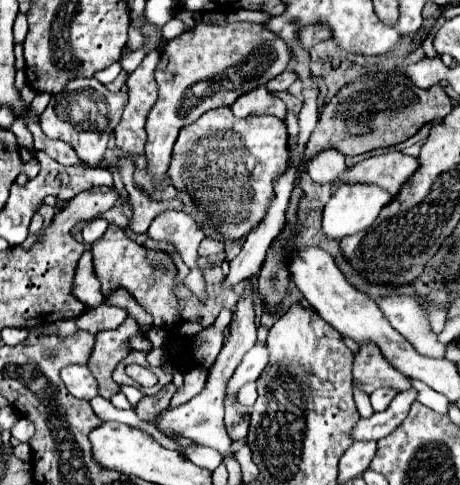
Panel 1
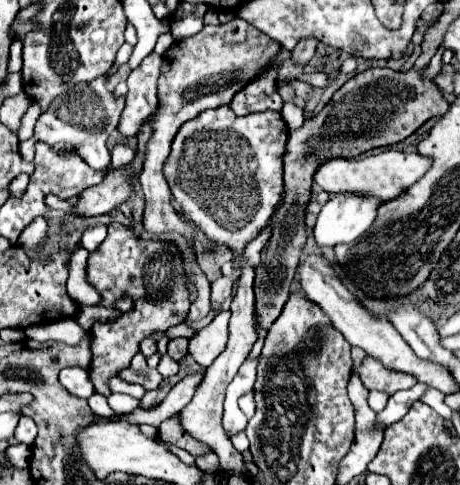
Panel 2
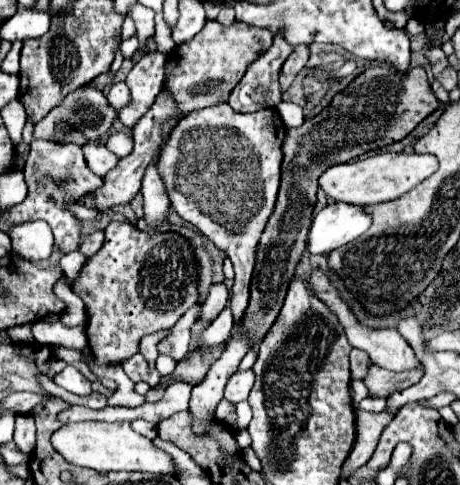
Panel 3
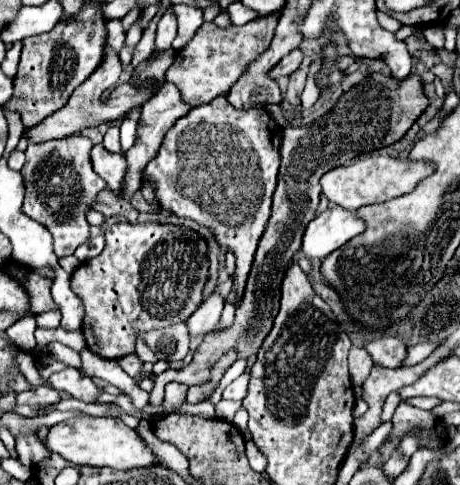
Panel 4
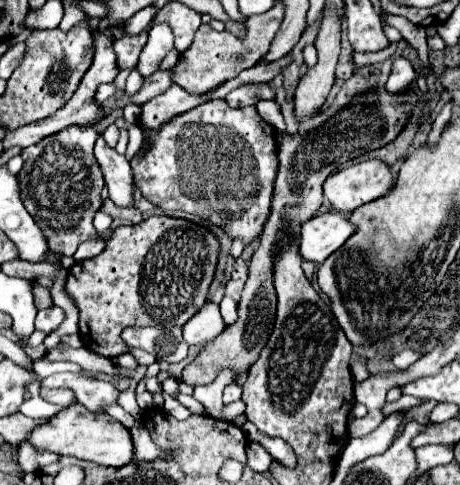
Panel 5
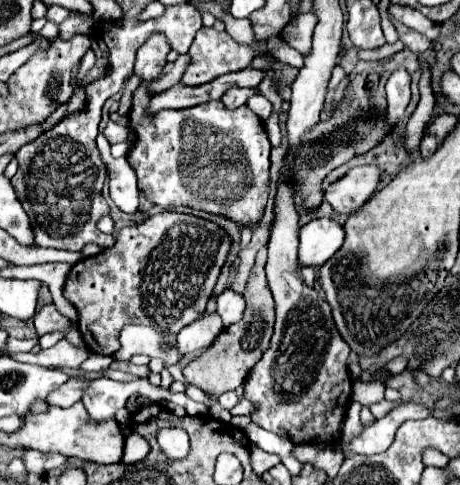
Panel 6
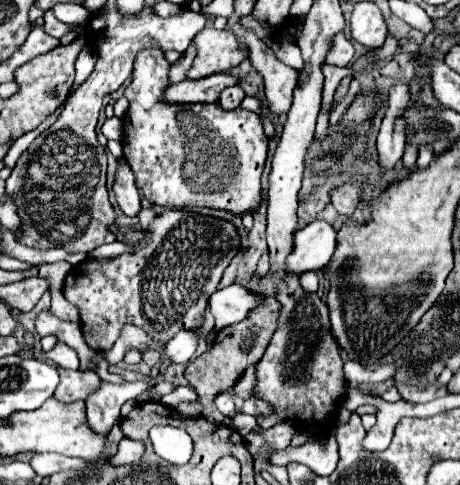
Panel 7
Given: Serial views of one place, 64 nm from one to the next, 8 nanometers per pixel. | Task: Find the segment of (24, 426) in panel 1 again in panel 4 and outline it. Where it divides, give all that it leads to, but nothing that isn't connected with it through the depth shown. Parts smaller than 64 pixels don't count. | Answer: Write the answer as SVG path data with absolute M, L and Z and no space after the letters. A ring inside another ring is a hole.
M24 432L16 436L16 452L18 452L18 460L24 466L32 466L38 464L40 458L48 458L46 448L42 446L42 442L34 432Z

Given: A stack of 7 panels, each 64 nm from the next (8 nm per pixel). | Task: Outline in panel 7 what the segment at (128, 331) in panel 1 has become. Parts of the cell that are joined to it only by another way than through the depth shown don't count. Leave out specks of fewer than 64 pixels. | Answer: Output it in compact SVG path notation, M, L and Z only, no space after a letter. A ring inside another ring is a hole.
M166 210L146 230L128 228L126 232L132 240L124 242L134 248L132 252L116 258L88 258L74 266L64 282L66 300L80 310L84 340L96 352L108 352L124 324L140 326L160 342L168 342L180 330L202 328L208 298L240 246L240 236L230 222L184 210ZM138 232L152 234L144 248L138 248Z

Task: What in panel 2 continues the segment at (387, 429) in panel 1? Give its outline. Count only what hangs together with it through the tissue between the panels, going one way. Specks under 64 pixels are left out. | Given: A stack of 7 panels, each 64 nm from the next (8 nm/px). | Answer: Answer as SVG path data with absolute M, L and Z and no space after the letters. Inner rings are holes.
M418 382L414 388L400 390L400 392L392 394L390 400L388 400L388 406L386 406L382 412L378 412L376 424L378 424L382 430L386 430L388 426L392 426L392 424L396 424L398 420L402 420L404 414L408 414L408 408L410 408L416 400L420 400L420 396L426 392L426 388L428 388L426 384L420 384L420 382Z

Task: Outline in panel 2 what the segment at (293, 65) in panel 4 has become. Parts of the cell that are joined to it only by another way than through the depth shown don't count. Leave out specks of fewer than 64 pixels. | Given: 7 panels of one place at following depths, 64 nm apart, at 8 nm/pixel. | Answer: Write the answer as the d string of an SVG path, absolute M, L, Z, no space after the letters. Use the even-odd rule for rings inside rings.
M306 38L306 40L302 40L300 44L296 44L296 48L292 50L292 58L294 58L294 62L306 66L308 60L314 56L316 46L318 46L318 40L316 40L316 38Z

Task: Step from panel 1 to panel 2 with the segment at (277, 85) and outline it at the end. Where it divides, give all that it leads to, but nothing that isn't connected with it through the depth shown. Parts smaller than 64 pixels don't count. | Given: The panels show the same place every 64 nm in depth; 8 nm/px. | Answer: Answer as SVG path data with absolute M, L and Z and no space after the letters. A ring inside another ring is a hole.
M321 72L312 74L302 73L297 77L297 79L308 82L315 87L325 87L327 86L327 81L329 81L329 77Z

